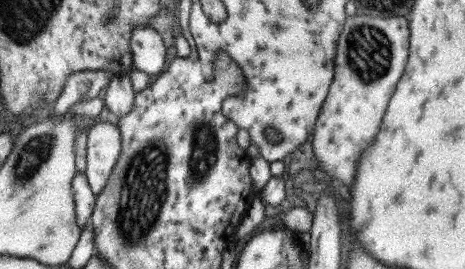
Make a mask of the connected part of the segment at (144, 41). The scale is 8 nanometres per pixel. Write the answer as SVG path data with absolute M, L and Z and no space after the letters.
M138 26L129 39L131 44L131 67L152 77L161 73L167 63L167 47L155 29Z

